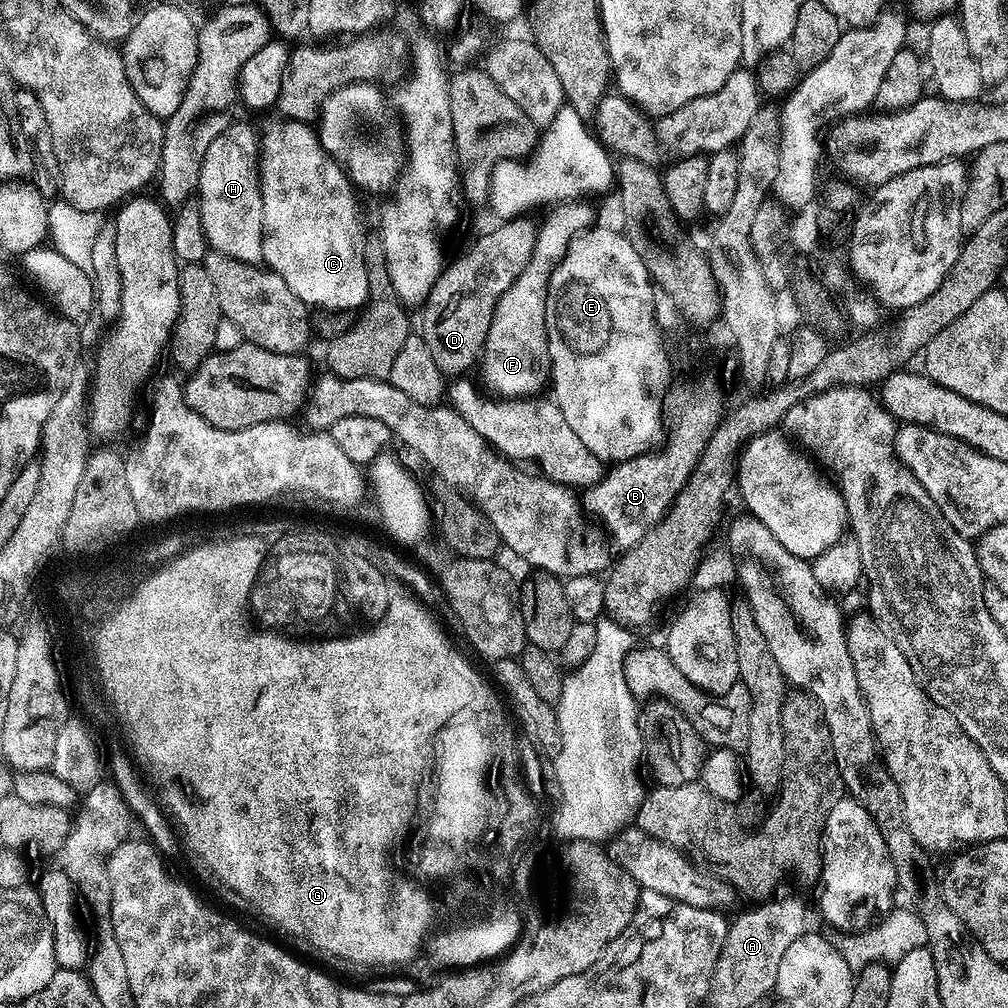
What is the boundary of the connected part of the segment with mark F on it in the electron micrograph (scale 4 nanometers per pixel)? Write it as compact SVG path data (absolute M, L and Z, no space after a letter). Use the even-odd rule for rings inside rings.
M583 199L557 203L543 221L539 221L536 241L526 268L502 293L488 326L484 351L478 361L478 373L489 393L500 398L532 398L545 391L550 380L552 363L548 357L546 338L546 298L552 271L564 259L575 236L593 227L592 208ZM496 392L496 393L494 393Z

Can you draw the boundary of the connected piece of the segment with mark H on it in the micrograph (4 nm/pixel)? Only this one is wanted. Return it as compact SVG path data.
M233 123L223 134L216 136L214 142L206 146L196 192L207 247L230 258L238 258L238 262L263 265L264 227L257 140L248 124Z

